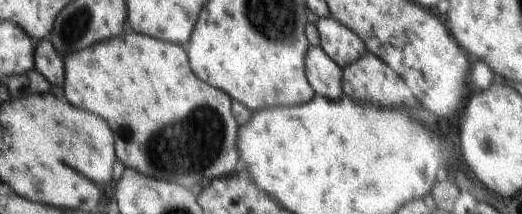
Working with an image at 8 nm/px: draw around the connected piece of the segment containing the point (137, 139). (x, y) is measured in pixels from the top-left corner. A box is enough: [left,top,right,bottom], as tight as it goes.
[62,28,240,189]

